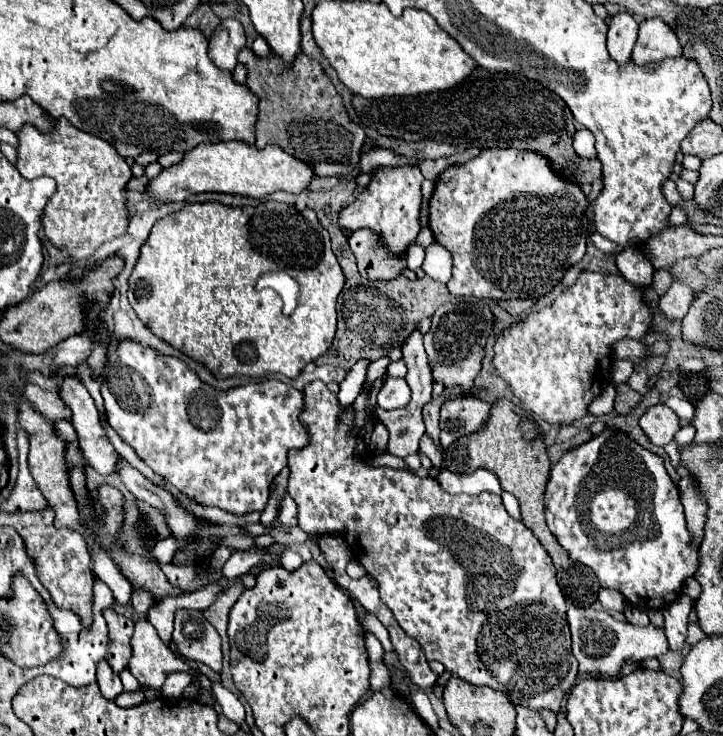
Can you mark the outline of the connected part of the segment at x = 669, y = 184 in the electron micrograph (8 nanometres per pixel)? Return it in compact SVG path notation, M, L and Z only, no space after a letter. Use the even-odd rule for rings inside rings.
M671 179L665 181L665 185L663 185L663 195L665 195L665 199L667 199L673 207L677 207L677 205L683 201L683 197L679 195L679 191L677 191L677 187L675 187L675 181L671 181Z

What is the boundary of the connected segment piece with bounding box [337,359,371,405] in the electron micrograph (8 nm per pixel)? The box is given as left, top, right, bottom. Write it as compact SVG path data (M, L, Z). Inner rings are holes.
M361 359L359 363L355 363L351 367L351 371L347 371L347 377L341 381L341 389L337 393L341 405L351 405L359 397L363 383L365 383L365 377L367 377L369 365L371 365L371 361Z

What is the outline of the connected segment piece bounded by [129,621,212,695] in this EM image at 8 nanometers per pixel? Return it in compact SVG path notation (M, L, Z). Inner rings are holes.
M149 621L135 625L131 645L133 645L133 657L129 661L129 669L141 685L161 691L161 685L169 673L185 671L192 678L199 680L201 688L212 695L211 681L201 673L192 675L192 670L187 663L177 661L175 655L167 649L167 645L159 639L155 627Z

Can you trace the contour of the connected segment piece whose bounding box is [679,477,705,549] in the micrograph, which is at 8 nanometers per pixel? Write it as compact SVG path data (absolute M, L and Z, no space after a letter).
M683 477L679 481L679 493L681 493L681 503L685 507L685 517L687 517L687 529L693 537L693 547L697 549L701 539L703 539L703 523L705 523L705 505L703 497L697 495L695 485L691 485L693 479Z

